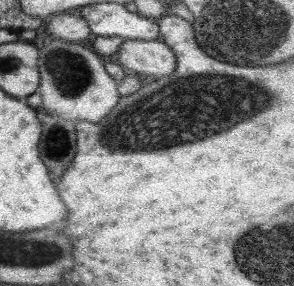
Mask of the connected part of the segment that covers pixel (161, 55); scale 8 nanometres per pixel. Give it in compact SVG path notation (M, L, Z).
M125 40L116 53L119 65L143 79L167 77L176 69L173 51L157 40Z

